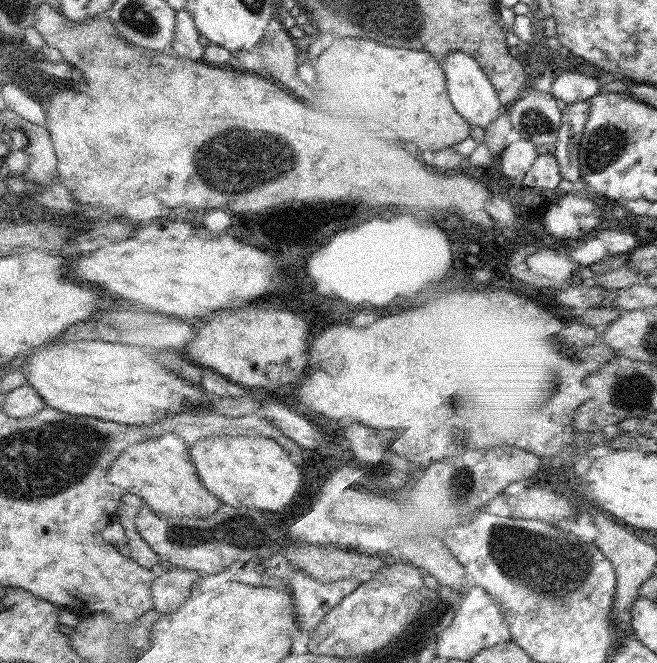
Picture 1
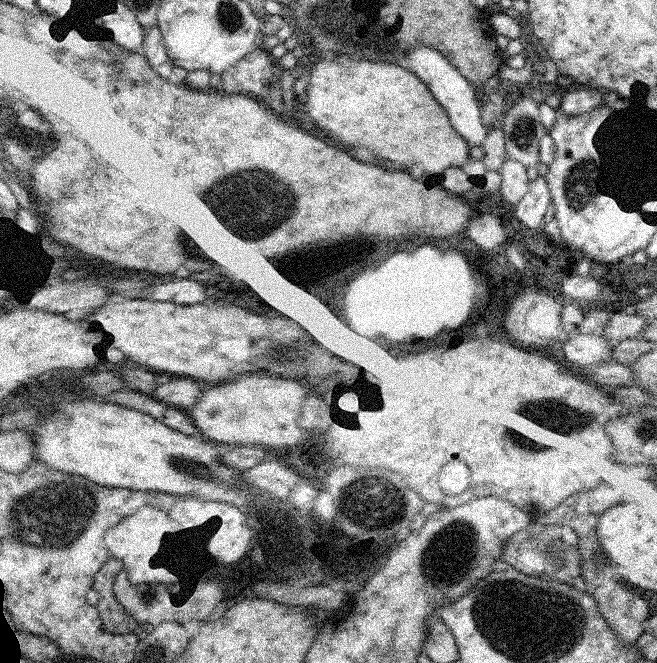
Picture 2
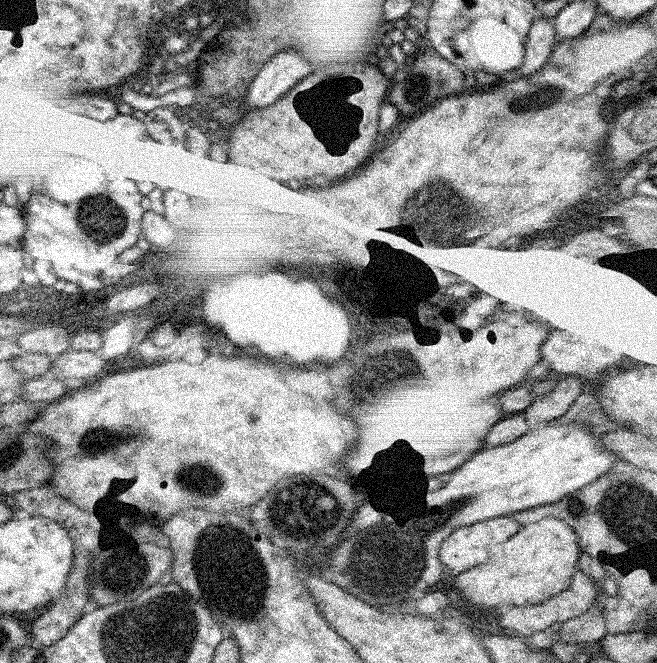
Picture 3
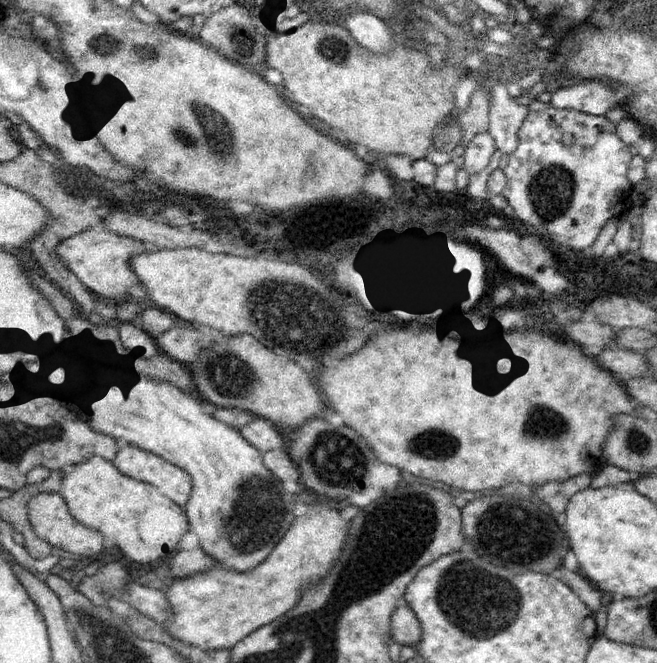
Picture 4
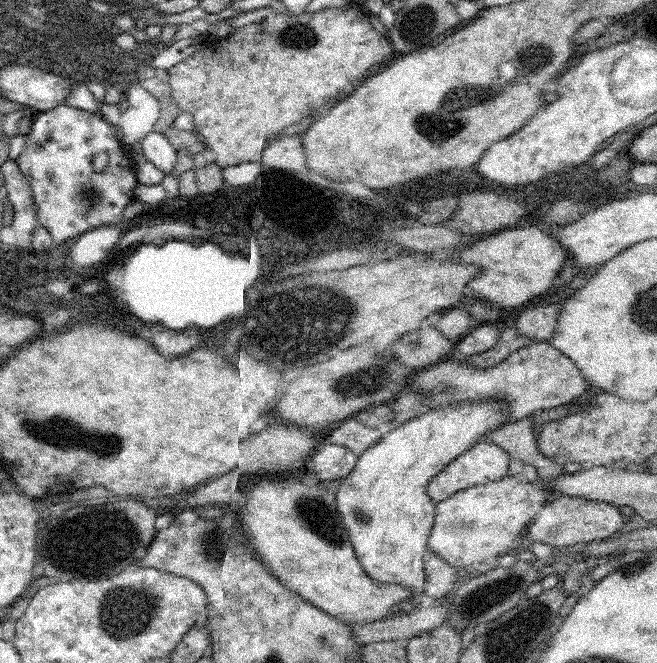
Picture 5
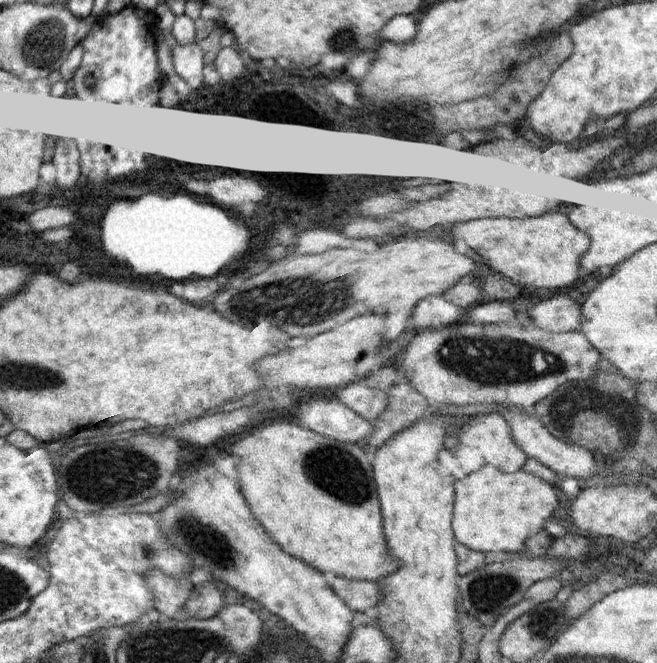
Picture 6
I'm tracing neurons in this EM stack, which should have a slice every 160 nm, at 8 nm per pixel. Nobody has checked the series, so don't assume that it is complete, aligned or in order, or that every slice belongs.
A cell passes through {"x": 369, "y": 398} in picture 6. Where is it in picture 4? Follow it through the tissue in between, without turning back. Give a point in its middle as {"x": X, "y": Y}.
{"x": 259, "y": 434}

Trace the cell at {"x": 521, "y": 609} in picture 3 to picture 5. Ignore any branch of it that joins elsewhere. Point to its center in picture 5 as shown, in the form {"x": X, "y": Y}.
{"x": 564, "y": 521}

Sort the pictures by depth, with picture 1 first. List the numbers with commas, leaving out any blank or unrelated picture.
1, 2, 3, 4, 5, 6

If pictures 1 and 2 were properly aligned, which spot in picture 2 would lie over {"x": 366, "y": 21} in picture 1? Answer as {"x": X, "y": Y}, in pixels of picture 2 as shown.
{"x": 354, "y": 45}

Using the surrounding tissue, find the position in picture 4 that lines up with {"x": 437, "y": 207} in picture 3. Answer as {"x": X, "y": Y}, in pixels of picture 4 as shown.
{"x": 216, "y": 147}

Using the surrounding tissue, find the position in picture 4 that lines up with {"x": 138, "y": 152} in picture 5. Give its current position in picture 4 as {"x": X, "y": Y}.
{"x": 504, "y": 148}

